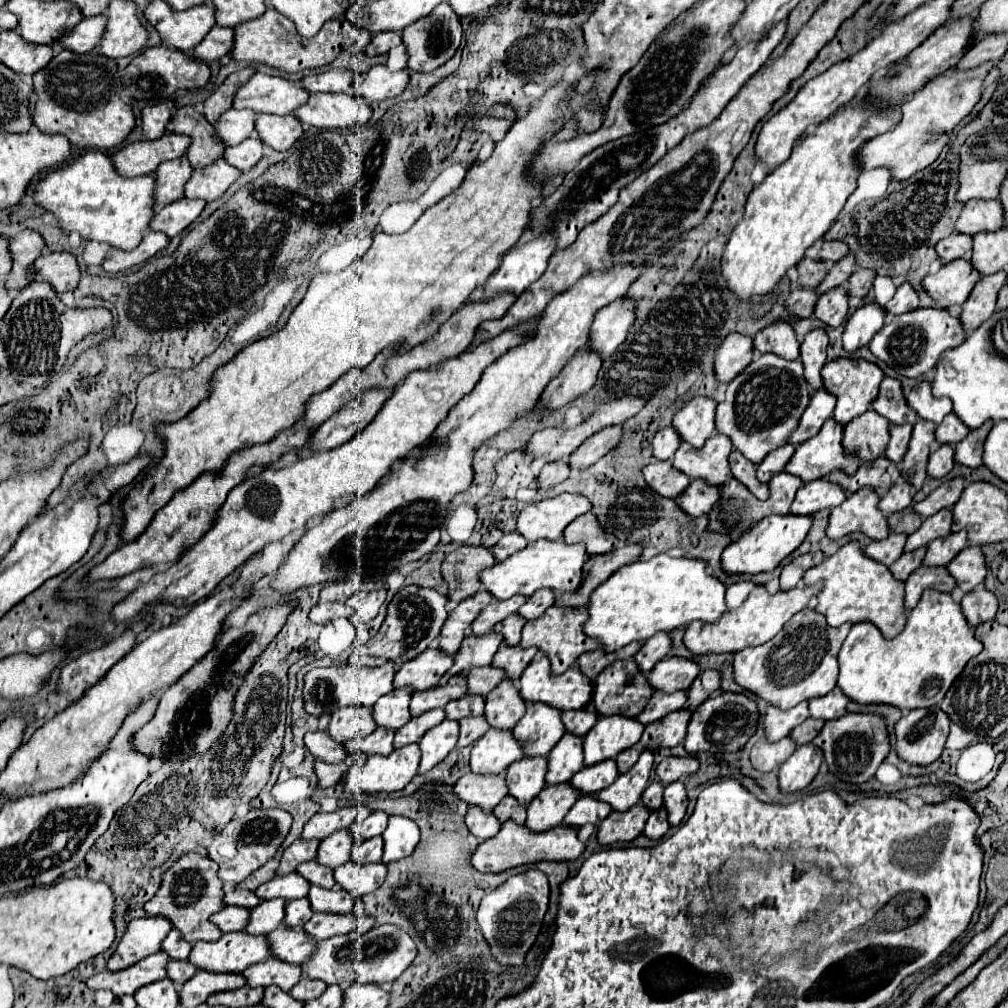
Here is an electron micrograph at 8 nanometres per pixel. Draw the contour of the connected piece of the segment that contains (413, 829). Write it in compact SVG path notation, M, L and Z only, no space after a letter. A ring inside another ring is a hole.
M392 815L386 831L382 833L382 839L384 839L382 859L384 863L392 863L402 857L408 857L414 851L414 847L420 841L420 829L416 827L416 823L412 823L412 819Z

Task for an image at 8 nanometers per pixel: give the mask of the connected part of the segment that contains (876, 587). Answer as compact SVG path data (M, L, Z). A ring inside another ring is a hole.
M858 541L846 543L832 557L826 557L820 565L812 567L808 573L804 573L804 581L806 585L824 581L824 587L818 593L816 611L822 613L832 627L838 627L846 621L870 621L884 633L884 637L890 639L906 625L908 611L904 607L904 581L898 581L892 571L884 567L884 563L868 559Z

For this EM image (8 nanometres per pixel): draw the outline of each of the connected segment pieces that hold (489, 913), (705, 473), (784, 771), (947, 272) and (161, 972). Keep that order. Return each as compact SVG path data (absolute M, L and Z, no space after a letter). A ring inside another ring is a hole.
M528 869L524 873L512 875L504 885L496 887L492 893L484 895L478 909L478 923L492 947L492 957L504 965L520 965L526 951L532 947L544 913L548 909L548 877L538 869Z
M716 433L706 439L700 451L690 443L682 443L672 457L672 465L684 471L690 479L706 479L712 485L722 485L730 473L728 455L732 449L732 441L726 435Z
M814 743L796 747L796 751L786 759L786 763L778 771L782 791L804 789L818 773L822 761L824 761L824 751L820 751L820 747L816 747Z
M956 259L952 263L944 263L936 275L924 277L922 285L934 297L938 307L948 309L950 305L962 305L980 277L982 275L972 271L970 261Z
M162 951L148 955L148 959L142 959L136 963L136 967L126 967L124 971L102 971L88 979L90 989L110 989L116 997L122 997L126 993L136 993L140 987L160 981L166 977L166 965L168 955Z

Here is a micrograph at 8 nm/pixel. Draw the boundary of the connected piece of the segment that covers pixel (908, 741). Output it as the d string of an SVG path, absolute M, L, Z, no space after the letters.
M938 707L910 711L896 723L896 751L910 763L932 763L940 757L950 719Z

